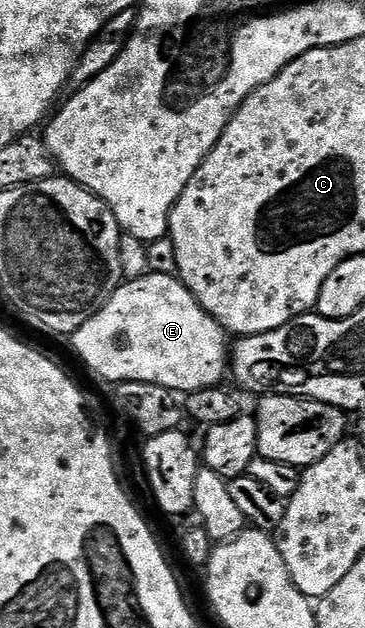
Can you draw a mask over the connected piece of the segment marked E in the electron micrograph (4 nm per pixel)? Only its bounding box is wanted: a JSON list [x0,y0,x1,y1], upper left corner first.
[71,273,227,393]

